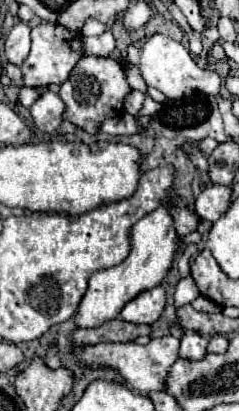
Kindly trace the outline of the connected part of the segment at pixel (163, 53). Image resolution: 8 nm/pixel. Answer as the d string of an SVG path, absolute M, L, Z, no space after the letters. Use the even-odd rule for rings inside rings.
M153 35L145 41L145 45L141 49L139 69L141 69L145 83L149 87L157 87L159 91L163 91L169 99L179 99L195 89L201 93L207 93L207 95L217 95L219 87L221 87L219 73L199 69L197 63L191 59L189 51L179 41L173 41L171 37L165 37L165 35Z

